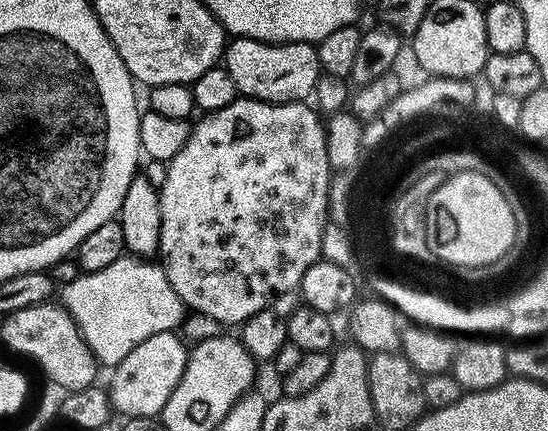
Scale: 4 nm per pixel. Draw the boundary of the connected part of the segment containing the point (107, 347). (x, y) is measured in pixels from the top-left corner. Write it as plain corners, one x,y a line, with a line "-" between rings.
124,255
106,269
86,272
70,278
62,286
62,306
75,319
83,339
103,366
114,367
143,340
157,333
176,330
186,318
187,308
160,264

